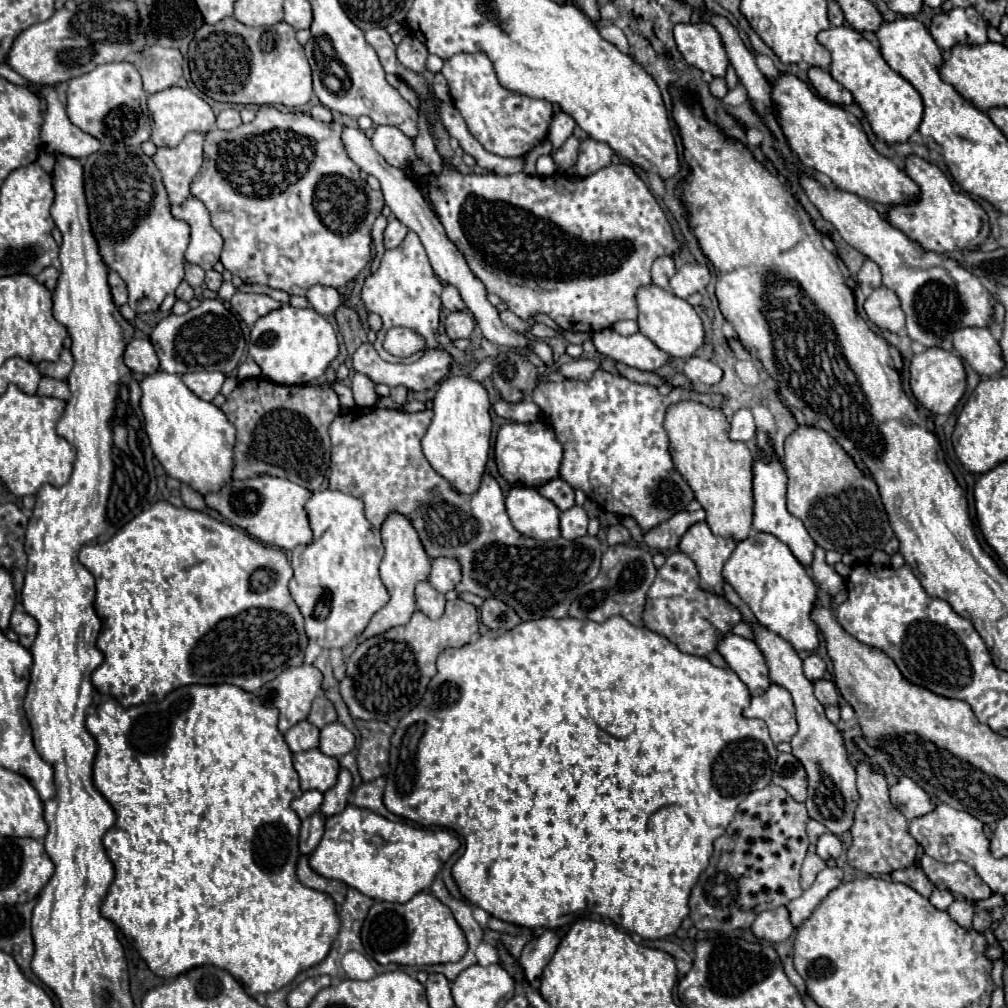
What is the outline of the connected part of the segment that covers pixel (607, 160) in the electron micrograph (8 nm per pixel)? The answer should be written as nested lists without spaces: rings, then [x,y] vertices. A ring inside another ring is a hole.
[[[587,138],[581,142],[579,158],[571,168],[567,168],[567,174],[577,174],[577,176],[595,174],[597,170],[611,164],[611,156],[613,156],[613,152],[611,152],[611,148],[607,148],[607,144]]]

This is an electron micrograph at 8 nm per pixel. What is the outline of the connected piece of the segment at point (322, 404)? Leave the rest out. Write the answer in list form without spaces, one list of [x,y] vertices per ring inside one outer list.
[[[249,378],[237,384],[237,388],[227,396],[221,410],[237,430],[237,442],[233,448],[233,474],[231,474],[233,478],[245,480],[251,476],[267,474],[287,478],[311,492],[319,490],[325,472],[329,468],[329,454],[331,454],[327,428],[331,420],[335,420],[341,414],[341,406],[333,390],[313,386],[281,386],[265,378]]]

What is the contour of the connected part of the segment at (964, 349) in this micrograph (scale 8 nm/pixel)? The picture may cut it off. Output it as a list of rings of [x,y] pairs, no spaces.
[[[961,328],[953,336],[953,346],[961,358],[983,378],[999,376],[1005,368],[1001,346],[987,328]]]

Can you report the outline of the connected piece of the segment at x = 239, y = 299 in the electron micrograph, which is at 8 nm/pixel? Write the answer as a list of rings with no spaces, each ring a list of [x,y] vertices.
[[[235,292],[231,298],[233,310],[243,318],[247,326],[253,326],[261,316],[269,314],[271,310],[281,308],[281,304],[269,296],[263,294],[245,294],[245,292]]]

